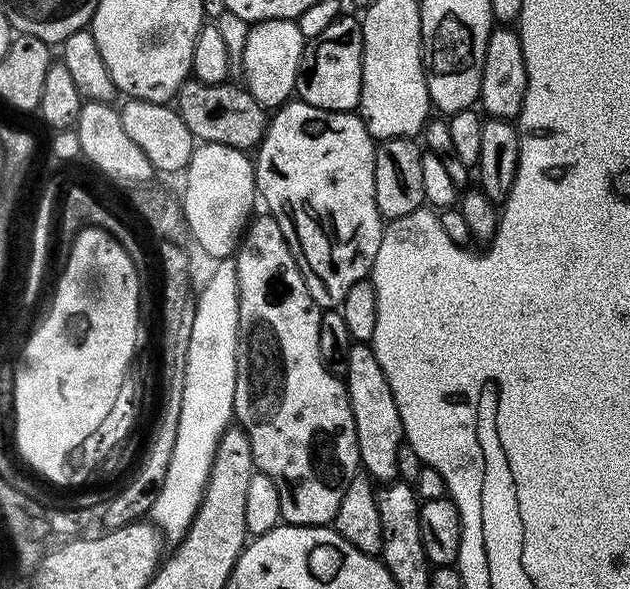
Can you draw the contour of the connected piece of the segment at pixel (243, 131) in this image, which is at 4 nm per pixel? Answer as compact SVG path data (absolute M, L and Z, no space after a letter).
M189 79L179 87L178 94L174 98L174 108L199 142L222 144L247 152L257 148L266 135L268 113L251 97L247 89L239 84L238 86L232 84L233 82L230 81L217 84L202 83L195 79Z

